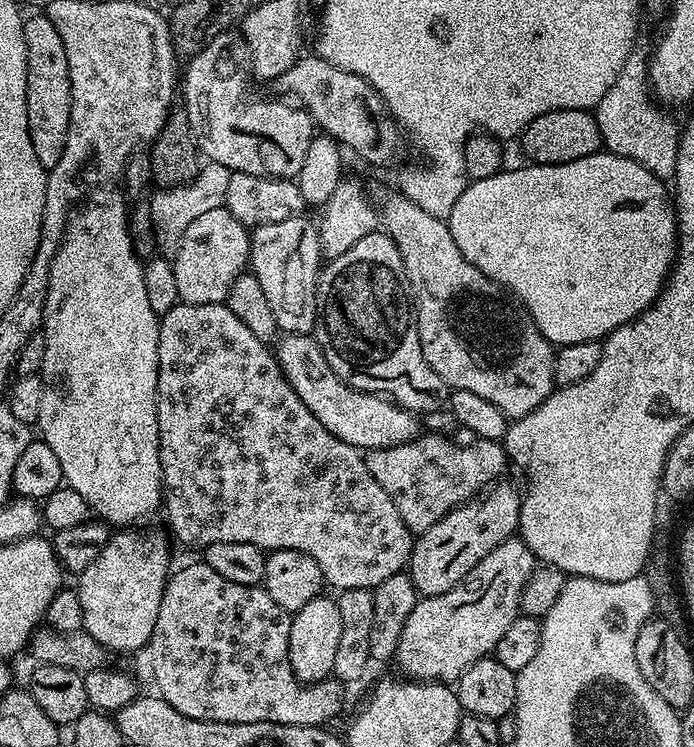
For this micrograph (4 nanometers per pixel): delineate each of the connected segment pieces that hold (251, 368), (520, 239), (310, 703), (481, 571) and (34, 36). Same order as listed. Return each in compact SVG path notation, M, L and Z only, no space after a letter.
M183 302L176 304L166 313L165 316L159 317L160 333L158 334L158 386L156 387L156 417L158 418L158 442L160 443L160 483L162 485L162 508L168 511L168 524L172 527L171 535L181 540L188 548L197 548L203 550L210 547L214 542L250 542L254 546L265 550L275 550L277 548L289 548L290 550L302 550L302 554L310 554L310 558L314 558L314 562L318 562L318 566L324 575L325 585L336 587L336 590L345 588L377 588L382 582L386 582L386 578L390 578L390 574L398 574L405 571L408 567L408 560L412 556L412 546L414 543L413 533L408 531L406 522L402 522L402 518L398 514L398 506L394 506L394 502L390 502L390 494L386 494L386 490L382 486L378 486L378 482L374 482L374 478L368 469L367 459L357 449L351 448L346 442L342 442L338 438L334 438L334 434L330 434L330 430L326 430L326 426L322 426L322 422L318 422L318 418L314 418L314 414L310 414L310 410L306 410L302 398L298 398L298 394L294 394L294 390L290 386L290 382L286 382L284 372L280 369L280 364L276 361L273 349L267 344L263 344L258 338L254 338L254 334L250 334L250 329L228 309L227 303L223 304L185 304Z
M607 150L590 154L586 158L578 158L574 162L565 164L534 164L529 163L528 168L512 168L502 170L490 178L482 178L469 183L462 190L458 202L454 202L454 210L450 210L446 221L450 234L454 234L454 242L458 242L458 250L482 274L486 274L494 283L512 293L523 304L524 309L530 313L538 330L554 346L573 344L574 342L603 341L604 337L618 330L626 322L630 322L638 314L645 312L651 304L660 297L672 270L672 262L676 259L678 237L676 234L676 209L673 197L666 189L665 181L658 179L645 166L630 158L619 157Z
M203 562L188 564L185 568L180 568L171 573L168 578L168 585L164 587L162 594L162 606L158 606L158 622L154 622L154 634L148 639L146 653L148 652L148 664L152 667L152 676L156 679L155 691L160 699L170 702L178 714L186 714L186 718L195 720L205 720L206 722L230 722L231 724L241 724L242 722L278 722L279 724L297 724L298 726L327 725L327 720L332 720L344 708L345 685L335 678L320 680L314 685L301 684L296 679L294 670L290 666L290 626L292 617L262 586L247 588L238 582L229 582L222 578L222 574L217 574L215 570L210 570L210 566Z
M513 538L502 542L458 586L446 590L446 594L437 596L425 596L417 599L414 610L410 610L410 618L406 618L406 626L402 626L402 638L398 638L398 650L394 657L394 664L401 668L405 677L425 682L455 682L461 674L474 662L491 657L496 651L502 633L509 628L510 622L521 615L520 599L522 590L530 578L530 574L537 568L538 561L532 555L532 551L526 546L526 542L519 538Z
M32 14L24 20L24 41L26 42L26 114L30 142L34 142L34 154L38 154L38 162L47 170L58 166L58 158L62 158L62 150L66 150L66 134L70 130L70 65L66 62L66 46L62 46L62 38L54 22L46 14Z

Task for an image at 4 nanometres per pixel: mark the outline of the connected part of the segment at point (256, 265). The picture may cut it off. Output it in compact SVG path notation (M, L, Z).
M304 214L295 215L286 218L284 221L270 222L269 224L260 224L253 227L250 232L252 242L252 251L250 253L250 272L258 278L258 286L262 286L262 290L266 294L266 299L270 302L270 310L274 310L274 318L276 319L277 329L281 333L291 334L294 336L309 335L316 326L316 290L320 283L320 274L322 271L322 257L320 255L320 234L315 223L312 224L307 220Z

